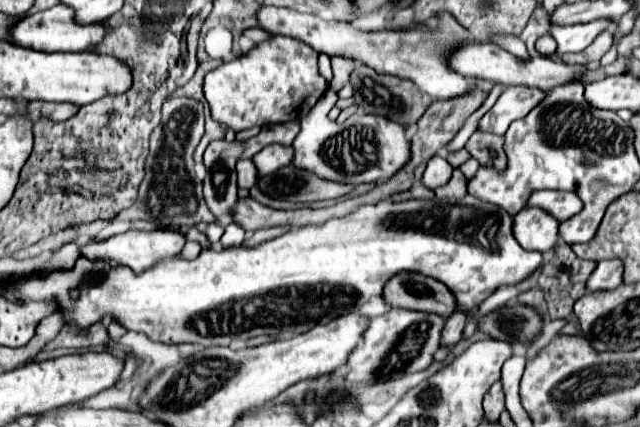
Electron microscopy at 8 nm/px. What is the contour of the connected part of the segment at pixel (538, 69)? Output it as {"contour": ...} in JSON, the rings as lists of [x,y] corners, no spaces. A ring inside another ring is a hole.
{"contour":[[[472,44],[472,46],[464,46],[462,50],[454,52],[454,56],[450,58],[450,66],[464,74],[464,76],[472,76],[472,78],[482,78],[482,80],[490,80],[490,82],[500,82],[504,86],[534,86],[540,88],[544,92],[562,86],[562,84],[570,84],[570,82],[580,82],[586,68],[582,64],[564,64],[564,62],[556,62],[552,58],[544,58],[544,56],[532,56],[528,60],[516,58],[514,54],[506,52],[504,48],[496,46],[496,44]]]}

